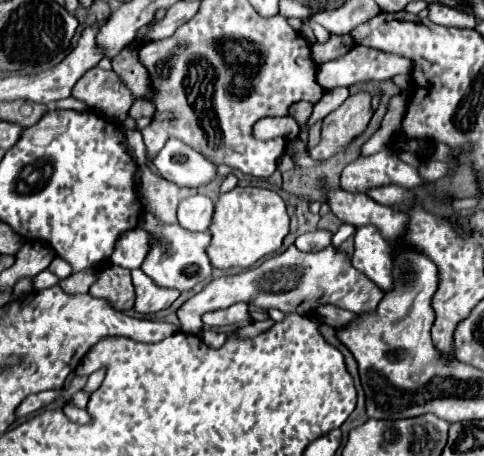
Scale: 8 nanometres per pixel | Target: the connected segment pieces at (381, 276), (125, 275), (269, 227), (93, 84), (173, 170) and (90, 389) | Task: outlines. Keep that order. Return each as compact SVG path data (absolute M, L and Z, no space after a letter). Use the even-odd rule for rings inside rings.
M358 226L354 232L354 254L352 266L366 274L382 292L394 288L392 264L400 248L390 244L376 226Z
M108 266L98 280L90 286L90 294L102 300L108 300L116 310L130 310L134 306L134 286L130 278L130 270L120 266Z
M236 186L228 194L216 200L212 214L210 234L212 244L208 246L208 258L214 268L248 268L264 256L280 250L284 236L288 234L288 214L284 200L266 188L240 188Z
M92 68L74 86L72 96L84 100L94 112L100 112L106 120L120 122L128 116L132 106L132 92L112 70Z
M168 140L152 164L164 180L178 186L198 188L216 178L216 166L180 140Z
M100 369L96 371L95 373L93 373L92 375L90 375L82 391L88 392L88 394L92 394L101 386L105 378L105 374L106 374L105 369Z

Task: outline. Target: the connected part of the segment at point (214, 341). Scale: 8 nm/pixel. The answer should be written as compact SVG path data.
M204 330L200 336L202 336L204 344L208 344L212 348L220 348L226 340L226 334L222 330Z

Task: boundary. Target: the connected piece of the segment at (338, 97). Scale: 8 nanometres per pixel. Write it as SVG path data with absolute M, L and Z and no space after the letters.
M334 88L331 90L326 90L324 96L320 98L320 102L314 106L312 110L312 116L308 118L308 126L324 120L324 116L328 116L328 112L336 110L348 96L348 88Z

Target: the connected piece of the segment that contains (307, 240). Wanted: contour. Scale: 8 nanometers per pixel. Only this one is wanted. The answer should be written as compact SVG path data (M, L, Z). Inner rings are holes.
M316 230L316 232L302 234L296 240L296 248L298 250L304 250L304 252L318 252L318 250L324 250L324 246L328 246L330 240L332 240L332 234L330 232Z

